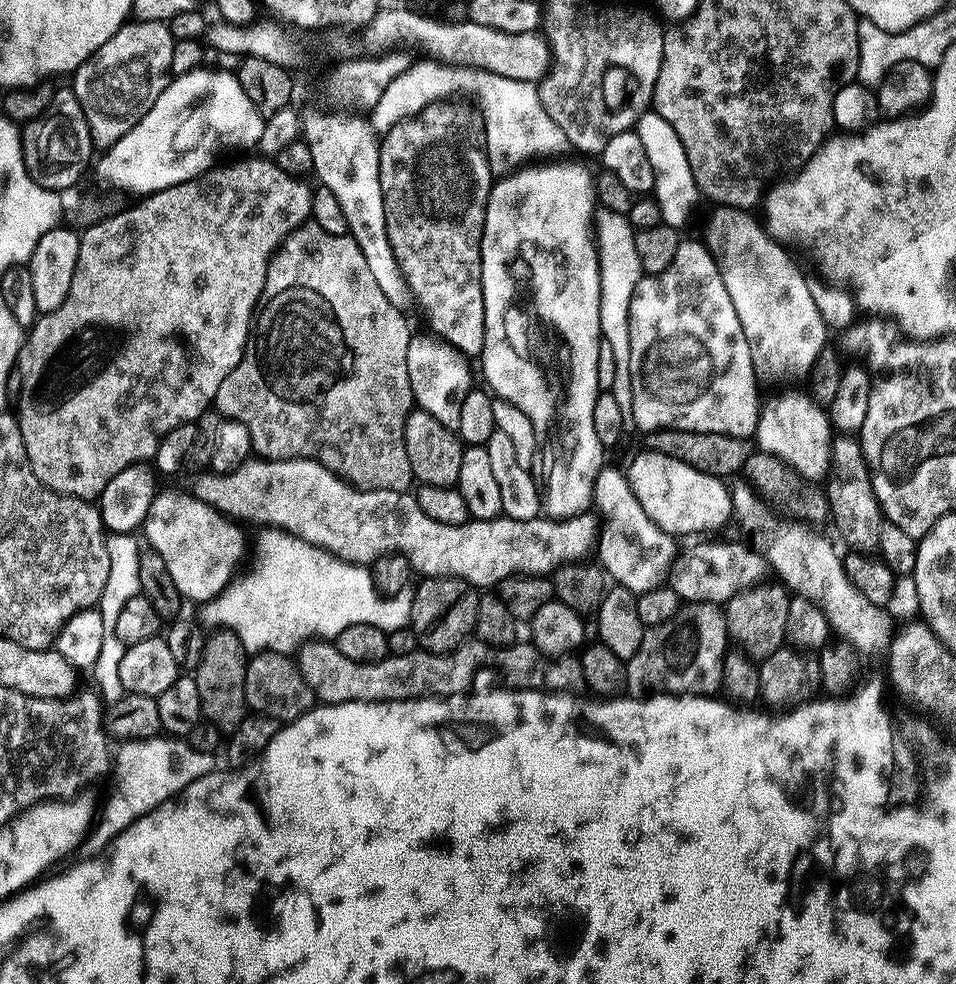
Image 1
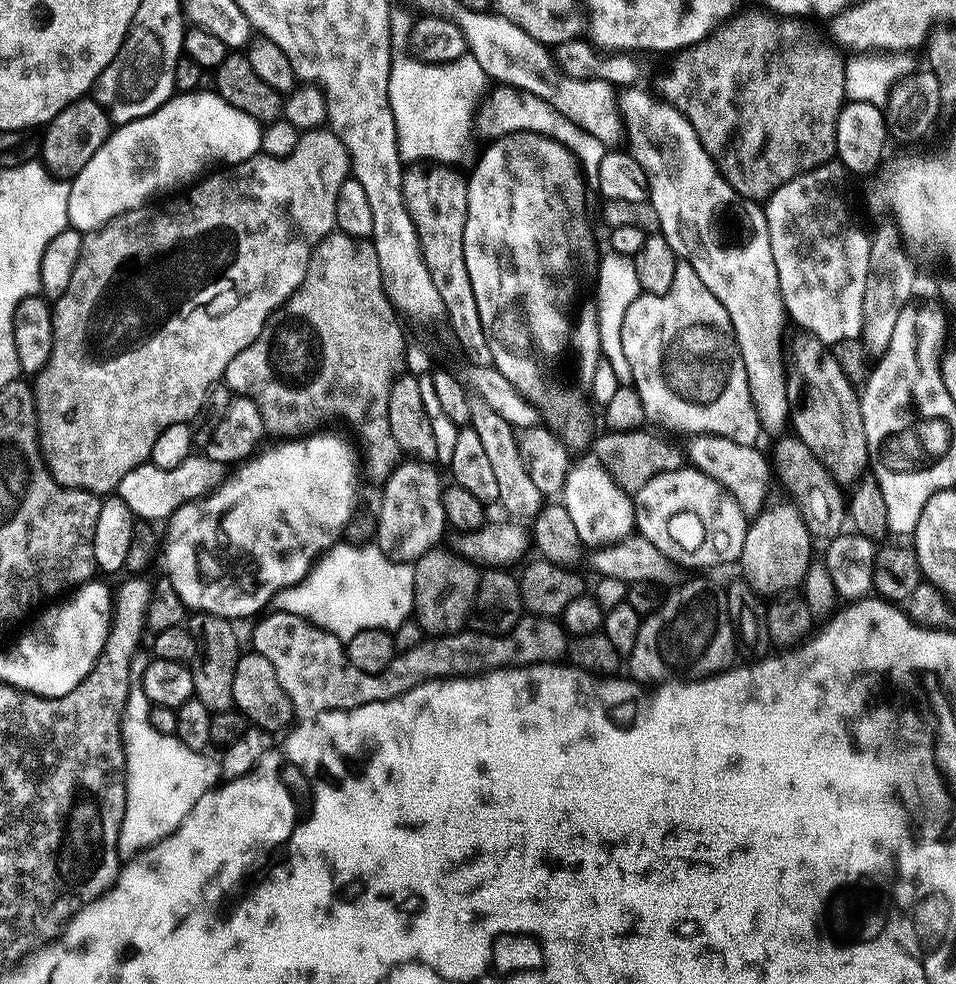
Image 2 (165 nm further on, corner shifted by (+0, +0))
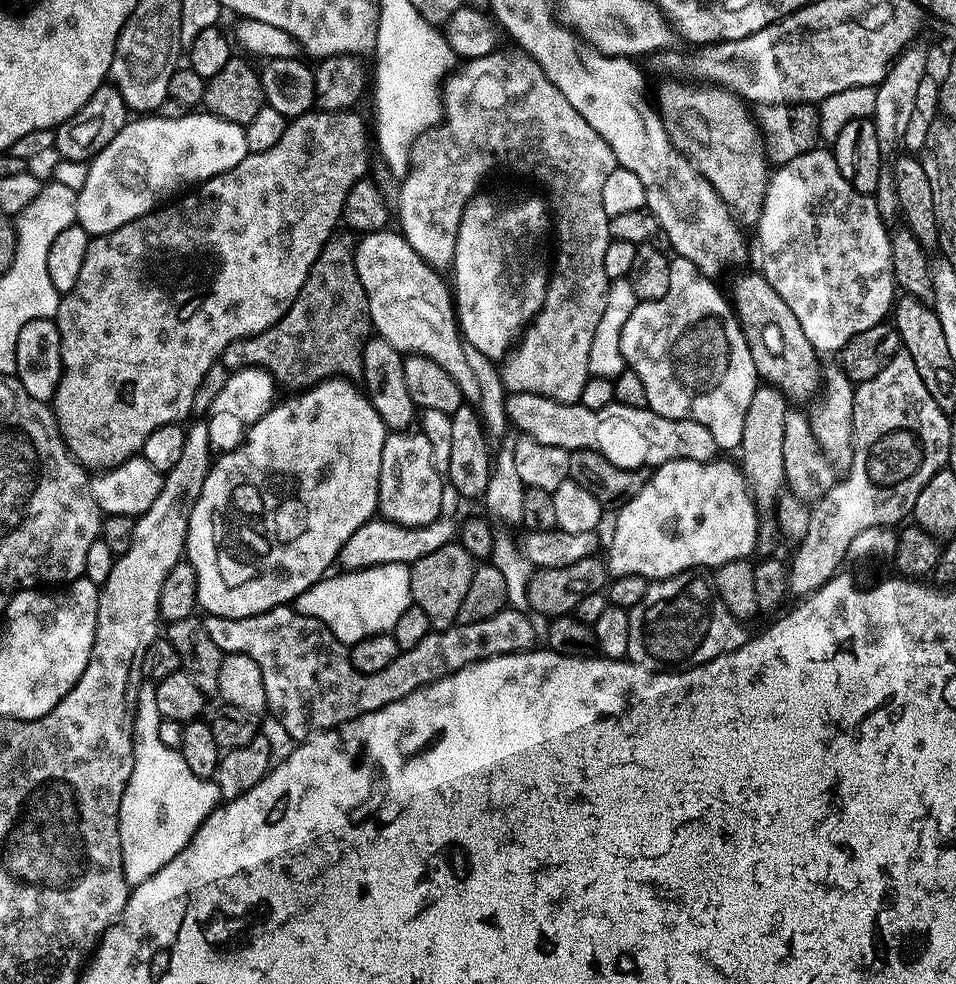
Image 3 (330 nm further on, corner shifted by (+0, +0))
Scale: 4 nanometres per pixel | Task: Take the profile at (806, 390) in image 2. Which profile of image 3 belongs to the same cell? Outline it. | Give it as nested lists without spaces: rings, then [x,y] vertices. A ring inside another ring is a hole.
[[[759,271],[744,272],[732,284],[730,303],[750,346],[757,377],[780,389],[785,396],[795,397],[796,384],[816,384],[822,380],[822,363],[816,347],[806,338],[794,310],[782,302],[778,290]]]

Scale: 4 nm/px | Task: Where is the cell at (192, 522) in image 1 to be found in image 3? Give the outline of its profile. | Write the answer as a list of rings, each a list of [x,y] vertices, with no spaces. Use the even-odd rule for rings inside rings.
[[[329,378],[297,391],[289,400],[281,399],[272,405],[271,410],[248,430],[244,443],[232,452],[223,453],[213,463],[208,471],[206,482],[202,486],[202,494],[194,502],[194,510],[190,514],[190,526],[186,534],[186,558],[194,566],[194,574],[198,578],[197,605],[209,616],[222,618],[246,618],[254,614],[262,614],[271,608],[291,605],[310,586],[324,579],[331,564],[335,565],[340,559],[342,546],[346,546],[346,538],[358,530],[366,521],[373,519],[378,512],[378,486],[382,470],[382,446],[386,429],[378,410],[369,402],[367,395],[359,387],[355,388],[348,380]]]

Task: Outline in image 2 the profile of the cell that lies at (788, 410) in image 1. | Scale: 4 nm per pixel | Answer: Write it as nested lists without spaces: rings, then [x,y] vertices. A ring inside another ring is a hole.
[[[638,87],[628,88],[626,124],[629,129],[632,127],[631,147],[648,179],[650,203],[660,223],[659,235],[670,242],[683,263],[694,266],[694,274],[702,278],[706,290],[722,302],[746,366],[761,429],[765,433],[783,433],[790,424],[786,340],[784,344],[786,313],[774,254],[770,254],[764,209],[757,201],[745,200],[724,181],[702,142],[698,142],[694,126],[679,110]]]

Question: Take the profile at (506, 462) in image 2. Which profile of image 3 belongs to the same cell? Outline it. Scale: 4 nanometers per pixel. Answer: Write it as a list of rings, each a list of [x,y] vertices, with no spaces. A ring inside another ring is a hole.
[[[396,230],[382,232],[365,232],[355,241],[352,261],[358,274],[358,282],[362,282],[362,290],[366,294],[368,303],[368,318],[375,335],[382,337],[390,346],[394,346],[402,354],[426,356],[438,362],[464,395],[465,401],[479,401],[478,382],[470,365],[466,363],[466,345],[460,334],[460,326],[456,318],[454,296],[444,285],[444,280],[439,271],[428,264],[406,242],[406,238]]]

